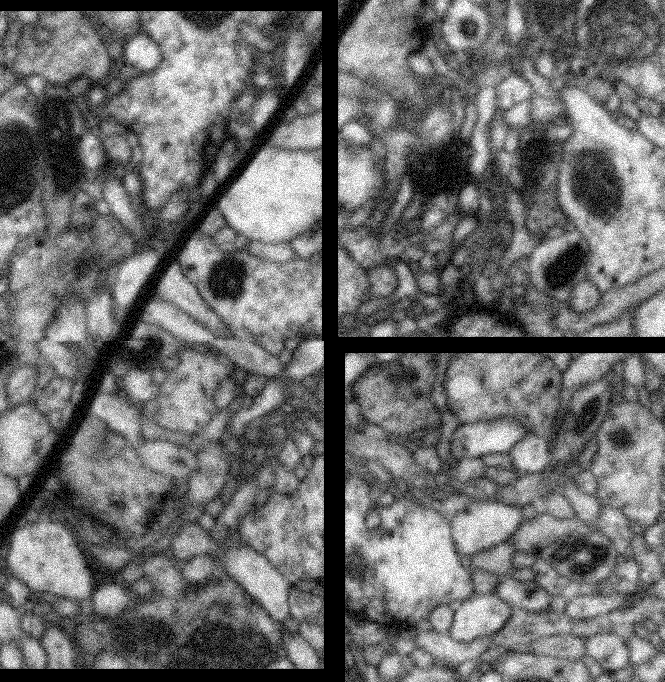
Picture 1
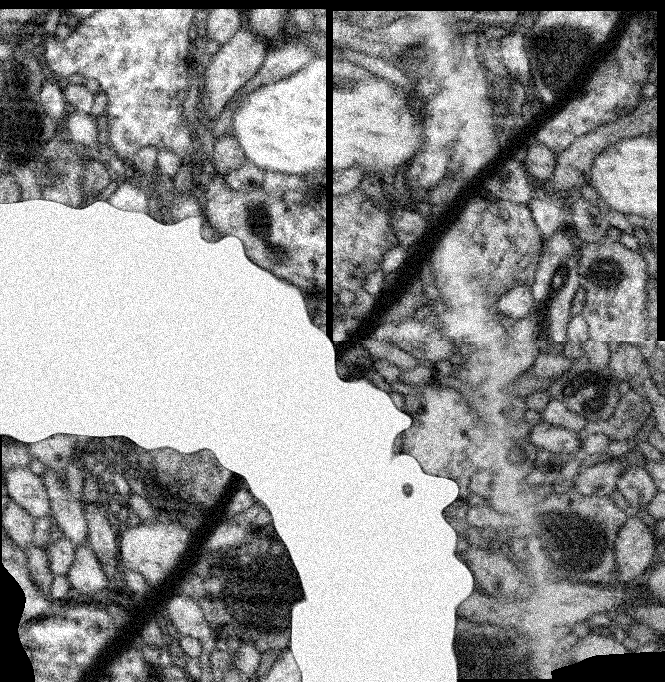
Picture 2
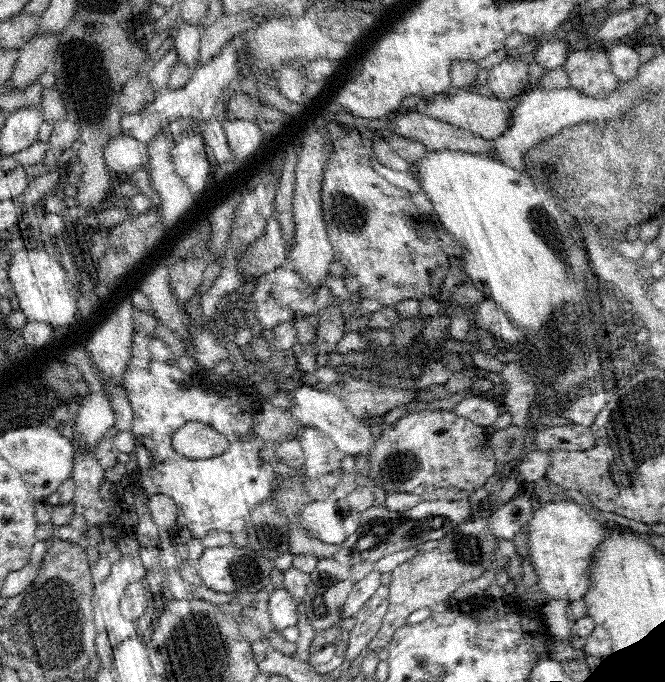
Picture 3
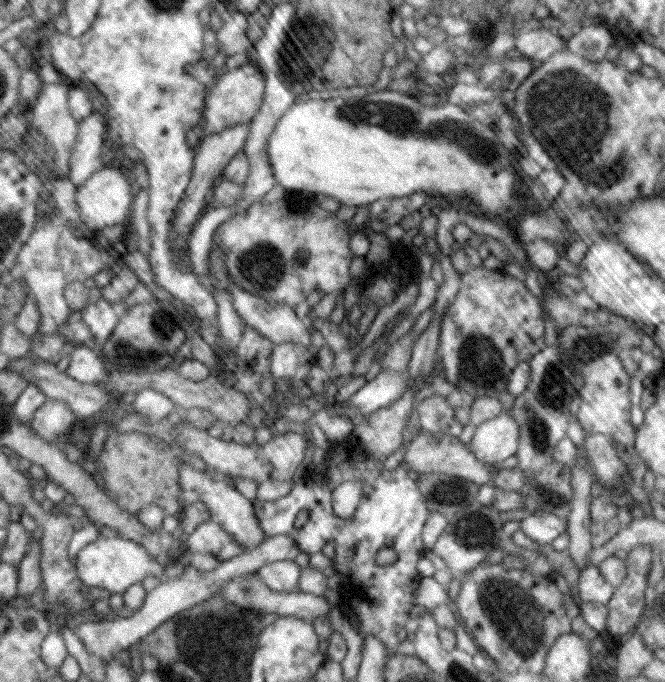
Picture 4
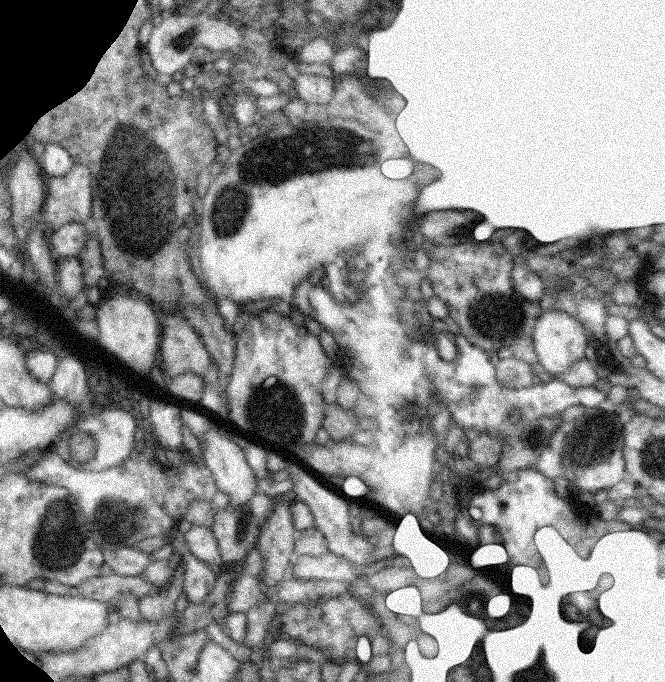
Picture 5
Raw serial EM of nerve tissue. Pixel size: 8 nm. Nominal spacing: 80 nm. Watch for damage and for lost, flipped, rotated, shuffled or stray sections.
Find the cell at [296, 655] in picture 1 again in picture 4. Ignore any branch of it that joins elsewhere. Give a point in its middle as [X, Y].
[283, 576]

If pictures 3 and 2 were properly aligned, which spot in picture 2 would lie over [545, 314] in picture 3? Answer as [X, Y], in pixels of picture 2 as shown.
[432, 131]

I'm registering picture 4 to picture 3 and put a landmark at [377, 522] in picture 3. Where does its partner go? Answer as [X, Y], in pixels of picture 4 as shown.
[523, 406]

